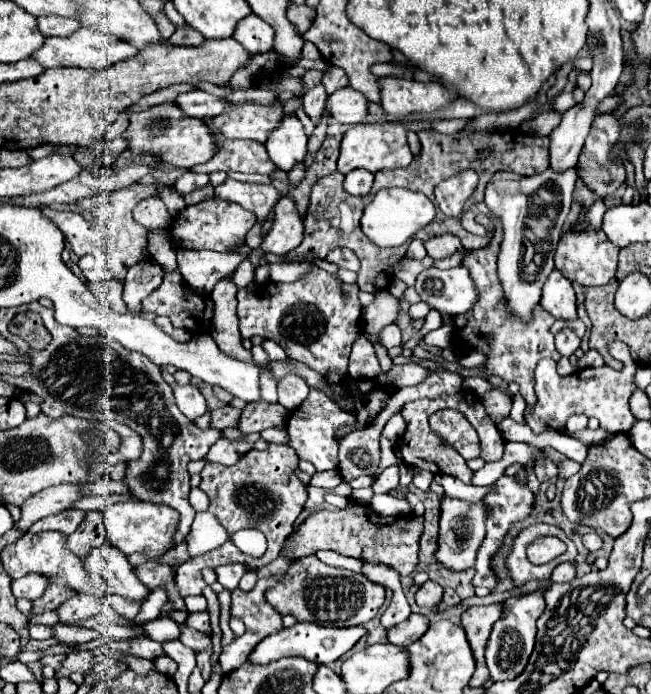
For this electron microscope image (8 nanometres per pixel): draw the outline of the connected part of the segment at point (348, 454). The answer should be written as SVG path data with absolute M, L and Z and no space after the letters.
M388 404L370 426L356 430L342 438L340 442L340 462L338 472L348 482L362 474L372 474L380 464L380 448L378 438L382 434L384 424L390 420L390 416L396 414L396 410Z

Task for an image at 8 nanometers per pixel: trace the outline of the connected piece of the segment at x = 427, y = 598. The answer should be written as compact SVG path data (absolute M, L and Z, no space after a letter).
M428 580L424 586L418 588L416 592L416 604L418 606L426 606L426 608L434 608L438 606L442 600L442 586L438 586L438 582Z

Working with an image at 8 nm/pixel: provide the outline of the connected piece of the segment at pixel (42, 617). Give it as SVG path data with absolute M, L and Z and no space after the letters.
M48 611L30 618L28 628L32 625L54 625L58 622L59 618L57 613L55 611Z

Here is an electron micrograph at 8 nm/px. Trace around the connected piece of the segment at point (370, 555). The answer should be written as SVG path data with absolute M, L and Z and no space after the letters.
M350 502L344 510L316 510L312 512L284 542L280 556L298 560L308 554L316 554L318 550L334 550L342 556L352 556L360 562L386 564L394 568L400 576L408 576L414 572L418 564L418 542L424 532L424 518L420 514L398 514L398 516L382 516L376 514L368 504Z

